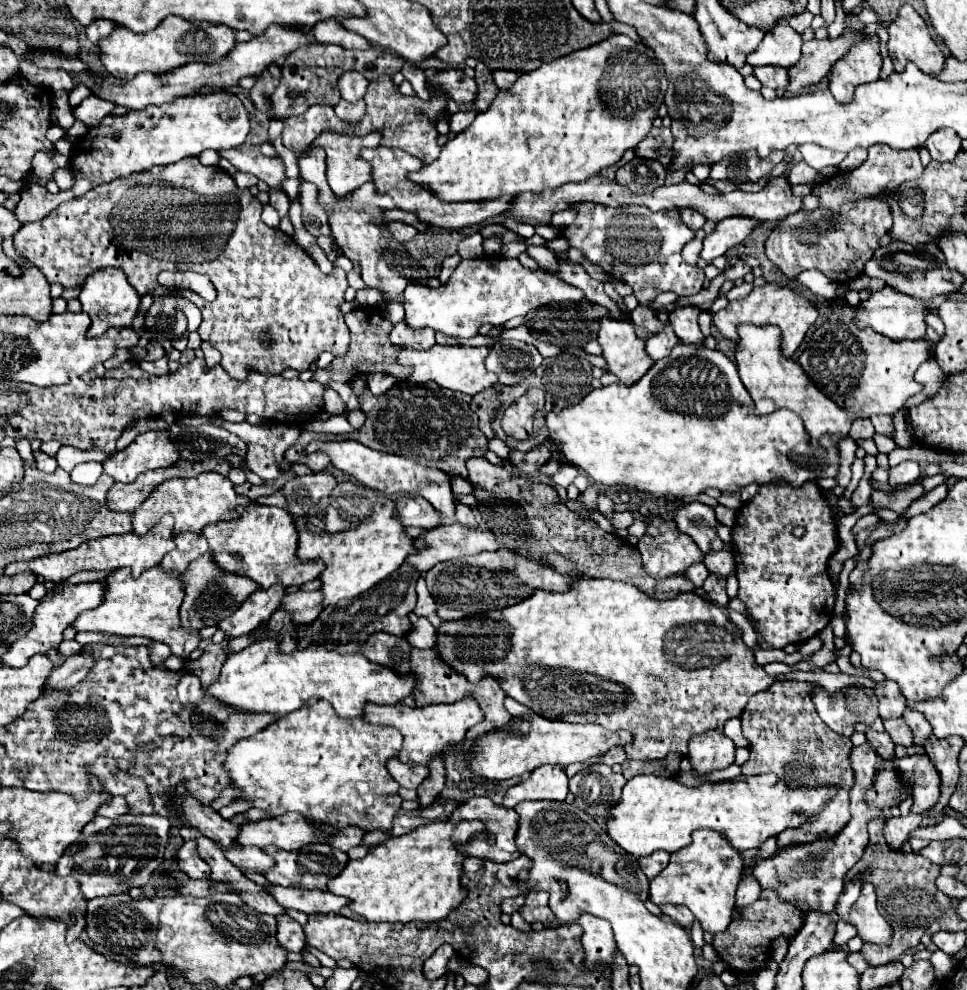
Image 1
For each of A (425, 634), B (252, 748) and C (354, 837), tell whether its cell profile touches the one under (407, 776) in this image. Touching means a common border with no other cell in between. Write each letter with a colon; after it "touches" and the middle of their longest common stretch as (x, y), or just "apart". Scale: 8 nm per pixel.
A: apart
B: touches (390, 773)
C: apart

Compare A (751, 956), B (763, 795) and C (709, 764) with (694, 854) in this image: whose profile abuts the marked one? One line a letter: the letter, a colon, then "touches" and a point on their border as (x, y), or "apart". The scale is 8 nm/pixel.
A: touches (726, 929)
B: touches (715, 831)
C: apart

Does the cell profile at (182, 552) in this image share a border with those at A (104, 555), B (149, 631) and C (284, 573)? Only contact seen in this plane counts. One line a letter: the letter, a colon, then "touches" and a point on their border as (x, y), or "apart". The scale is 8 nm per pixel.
A: touches (171, 550)
B: touches (170, 569)
C: touches (206, 539)

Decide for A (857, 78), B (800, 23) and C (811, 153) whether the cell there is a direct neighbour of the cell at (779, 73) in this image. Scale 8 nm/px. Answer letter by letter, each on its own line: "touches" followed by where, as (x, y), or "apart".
A: apart
B: apart
C: apart

